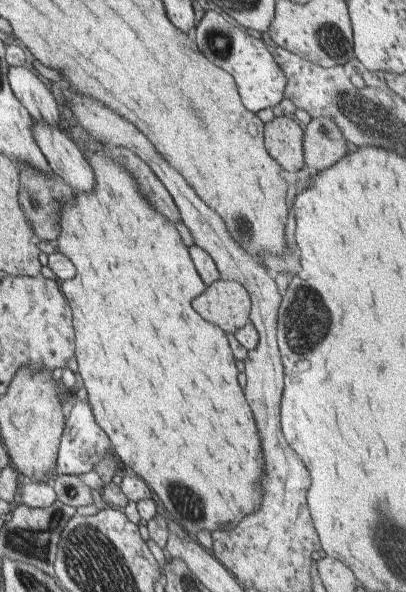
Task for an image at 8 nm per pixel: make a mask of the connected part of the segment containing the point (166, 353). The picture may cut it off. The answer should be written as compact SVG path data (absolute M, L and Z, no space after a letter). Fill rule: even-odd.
M90 136L86 143L87 154L85 159L90 163L94 175L96 175L96 185L92 193L75 193L74 201L68 205L60 207L60 219L58 219L58 239L54 242L55 248L62 255L66 255L74 267L76 276L70 280L60 283L61 293L70 305L73 315L73 329L75 332L75 357L78 362L78 374L82 378L82 383L88 392L87 401L90 403L92 413L96 423L106 433L110 439L111 448L118 459L122 470L131 472L140 477L154 494L154 498L160 497L160 503L166 507L166 511L172 515L169 517L176 522L188 535L195 537L196 533L208 530L232 531L246 515L254 513L260 509L262 501L262 475L264 475L264 451L260 451L260 431L258 423L250 410L250 405L246 401L242 387L238 382L239 371L236 366L237 360L234 358L227 334L212 324L205 321L194 311L191 302L205 291L205 284L202 282L186 245L184 245L178 229L174 223L170 223L166 217L162 217L140 193L132 173L118 161L110 159L104 155L104 147L100 140Z

